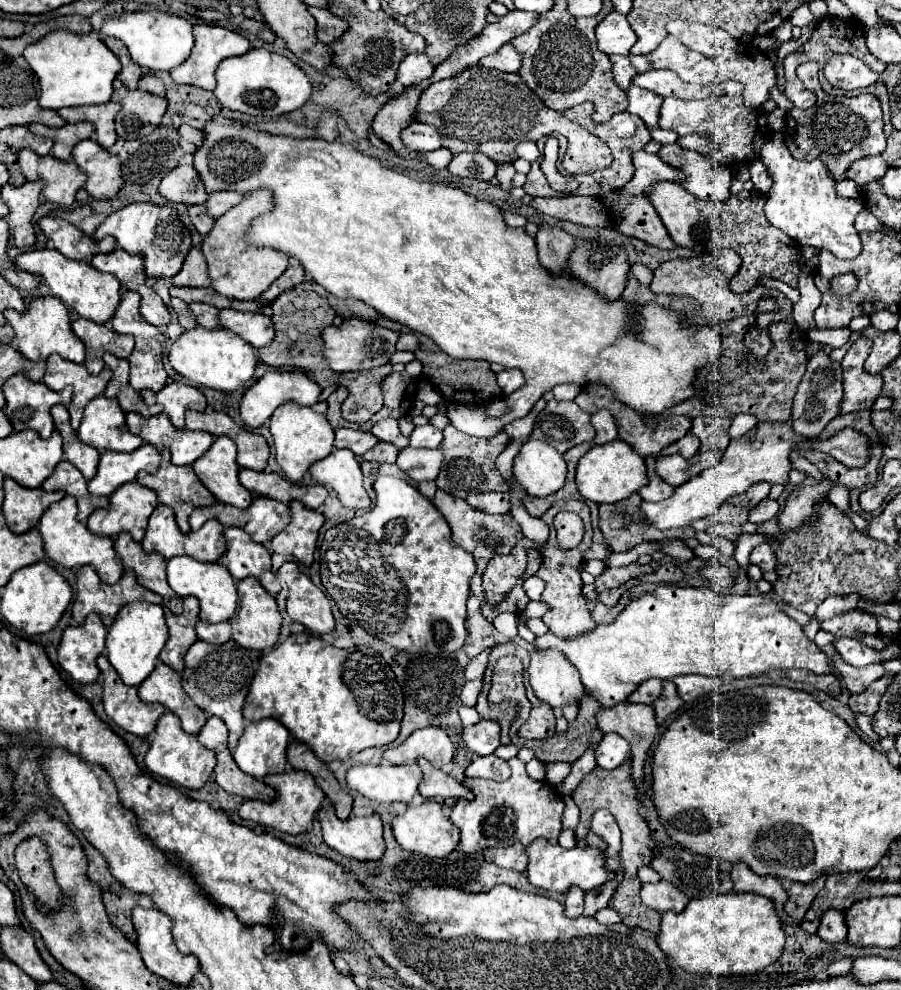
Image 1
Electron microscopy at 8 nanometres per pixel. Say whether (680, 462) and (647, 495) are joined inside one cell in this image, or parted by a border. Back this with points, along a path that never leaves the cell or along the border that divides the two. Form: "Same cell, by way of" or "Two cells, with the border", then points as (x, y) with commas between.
Two cells, with the border (656, 458), (656, 473), (664, 481), (666, 481), (666, 483), (669, 483), (670, 485), (672, 485), (672, 487), (674, 487)

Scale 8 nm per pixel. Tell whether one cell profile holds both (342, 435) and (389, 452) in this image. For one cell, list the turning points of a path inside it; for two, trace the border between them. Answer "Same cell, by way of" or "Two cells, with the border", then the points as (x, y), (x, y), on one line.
Two cells, with the border (361, 459), (361, 456), (364, 455), (364, 453), (367, 453), (368, 451), (370, 451), (370, 449), (373, 449), (379, 442)

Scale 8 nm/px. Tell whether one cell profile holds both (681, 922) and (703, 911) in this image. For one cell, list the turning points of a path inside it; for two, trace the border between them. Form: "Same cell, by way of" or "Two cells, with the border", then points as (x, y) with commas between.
Same cell, by way of (692, 917)

